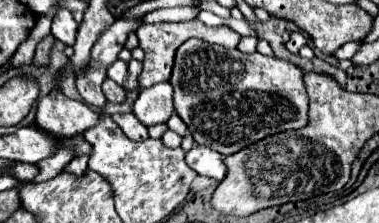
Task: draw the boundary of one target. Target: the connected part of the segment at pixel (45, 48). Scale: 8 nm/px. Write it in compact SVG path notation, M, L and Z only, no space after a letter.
M52 34L46 36L38 45L33 57L33 63L40 67L49 62L51 49L54 43L54 36Z

